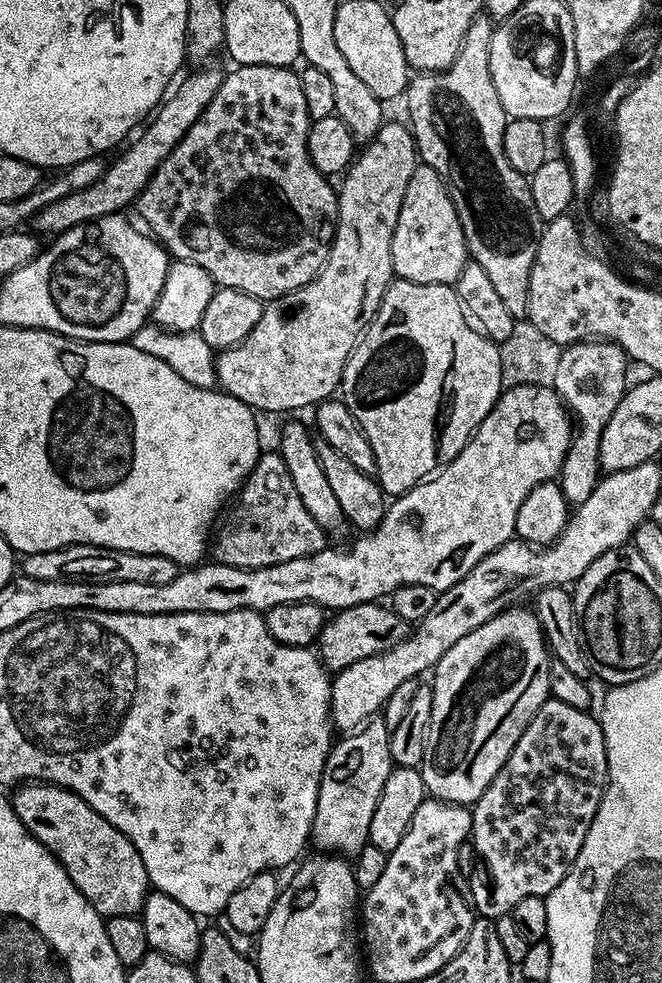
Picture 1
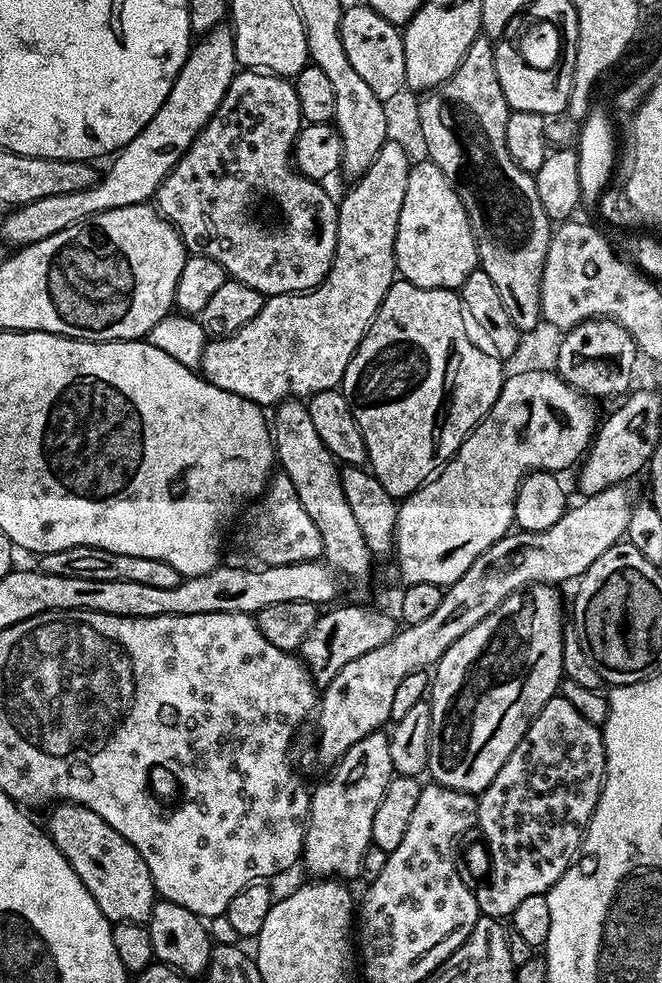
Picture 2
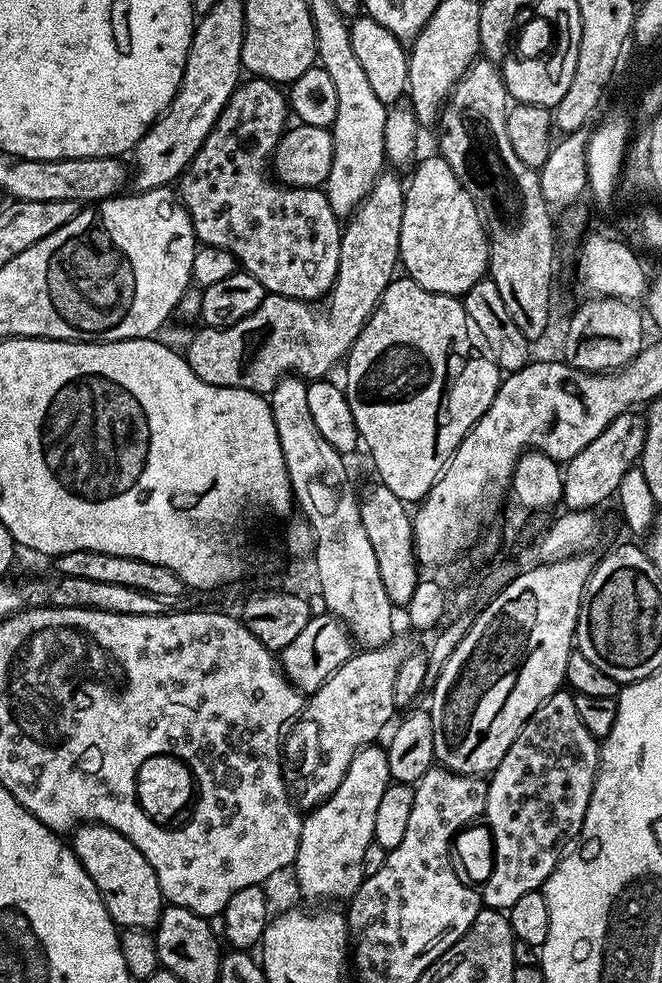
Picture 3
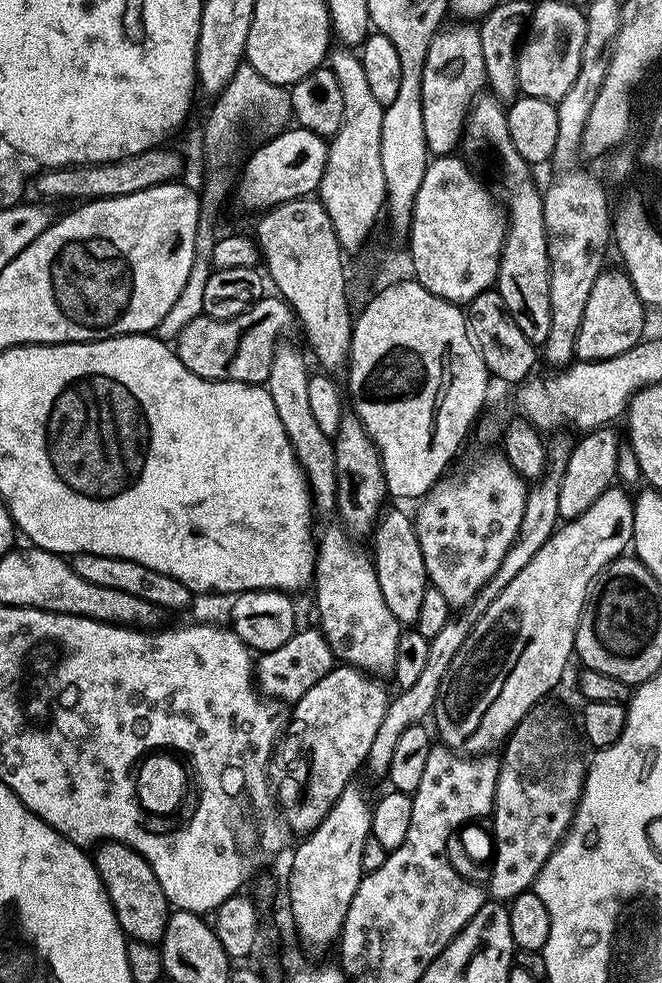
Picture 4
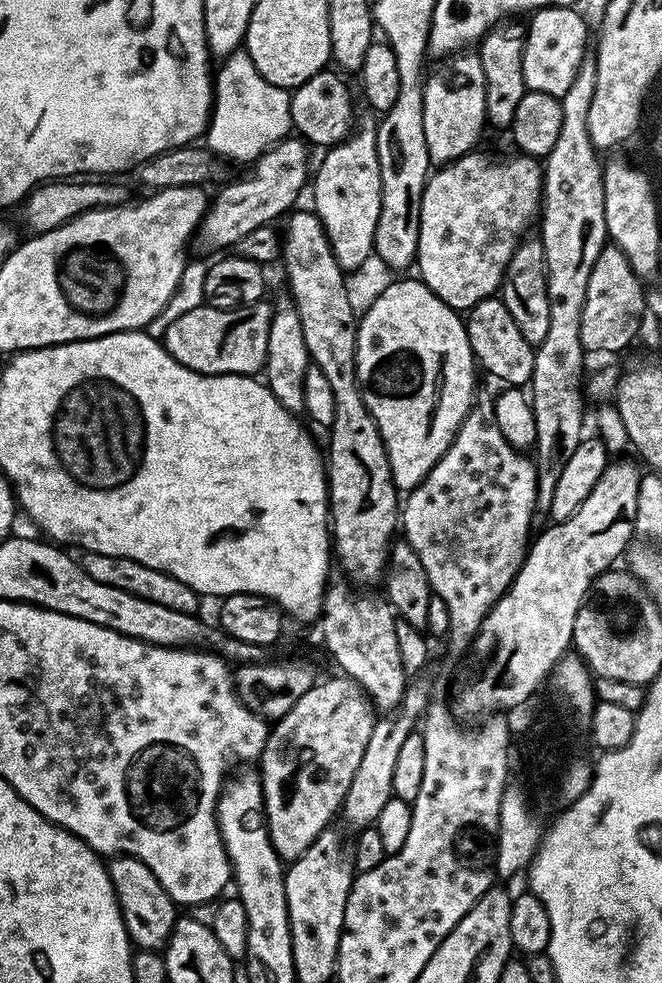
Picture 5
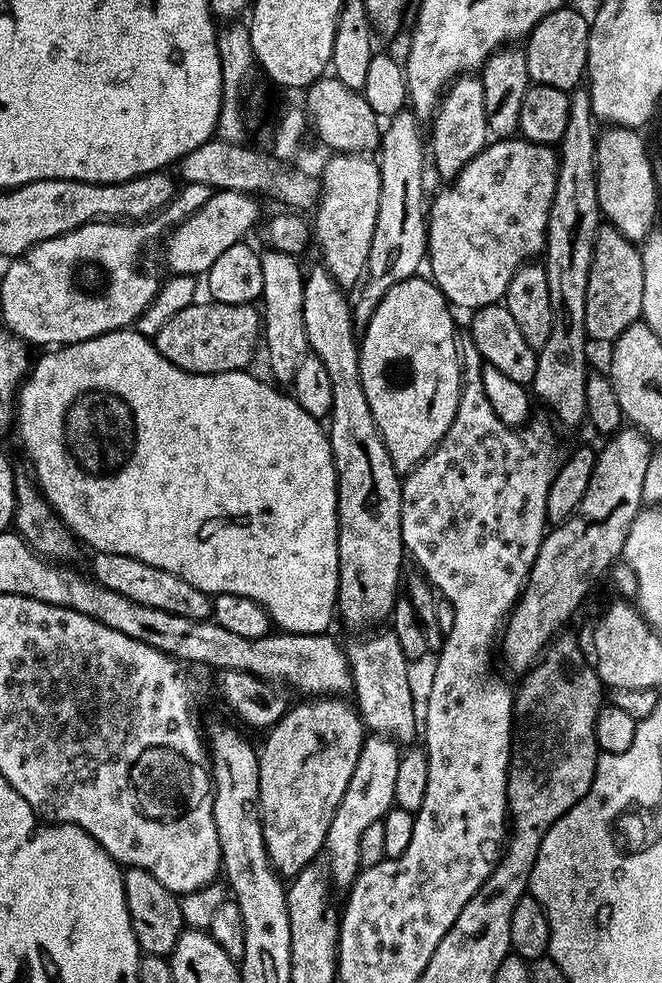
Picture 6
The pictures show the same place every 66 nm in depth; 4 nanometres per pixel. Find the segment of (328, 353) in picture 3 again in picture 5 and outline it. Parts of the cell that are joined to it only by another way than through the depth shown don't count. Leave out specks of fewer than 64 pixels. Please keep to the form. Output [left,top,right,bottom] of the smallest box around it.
[162,302,274,376]

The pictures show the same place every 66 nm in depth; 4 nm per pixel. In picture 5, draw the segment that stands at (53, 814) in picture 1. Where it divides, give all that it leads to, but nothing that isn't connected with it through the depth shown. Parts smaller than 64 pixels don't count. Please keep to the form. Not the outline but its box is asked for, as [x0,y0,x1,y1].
[106,856,178,950]

